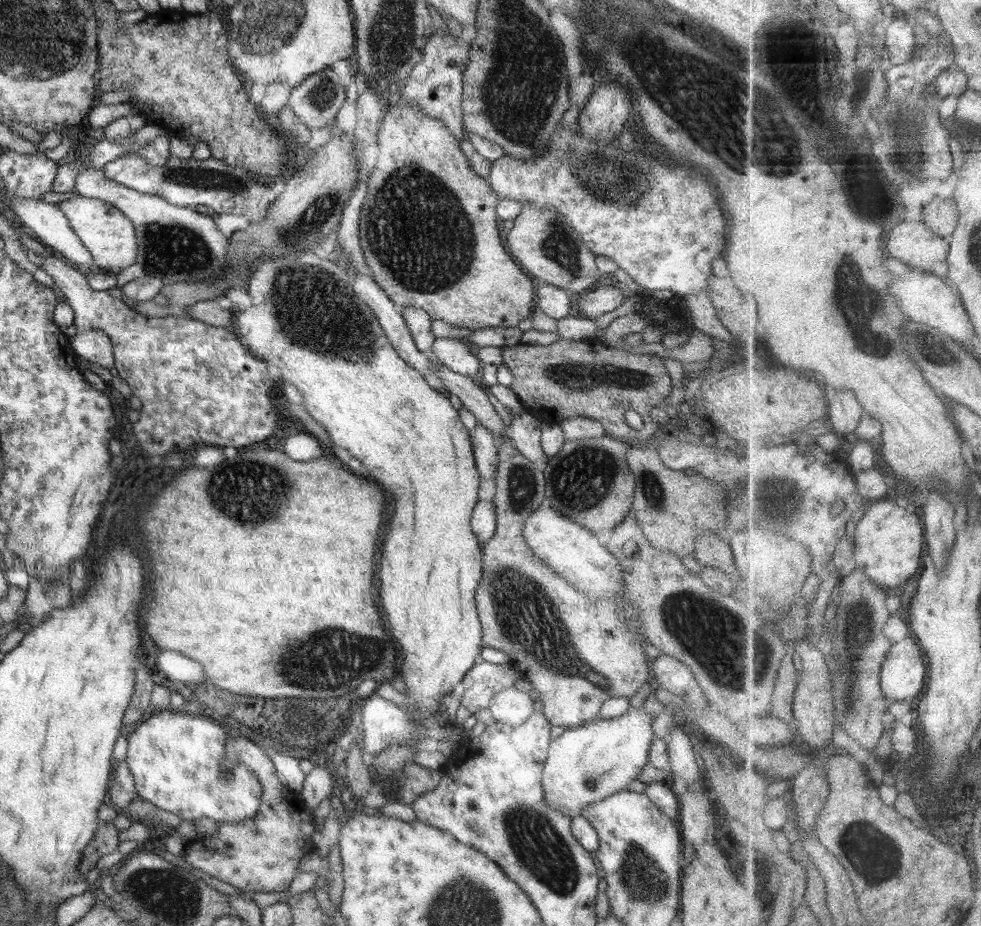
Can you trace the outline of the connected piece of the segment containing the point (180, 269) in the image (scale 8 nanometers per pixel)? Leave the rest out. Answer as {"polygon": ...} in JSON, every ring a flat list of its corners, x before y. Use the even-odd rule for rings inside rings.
{"polygon":[[82,167,76,175,73,190,86,198,103,200,117,208,133,222,137,238,137,259,116,276,117,287,149,276,162,278,164,282,214,282,223,275,227,261,227,238,214,223,212,213,195,211,191,207,170,204,159,196,142,194,123,184,106,178,102,169]]}

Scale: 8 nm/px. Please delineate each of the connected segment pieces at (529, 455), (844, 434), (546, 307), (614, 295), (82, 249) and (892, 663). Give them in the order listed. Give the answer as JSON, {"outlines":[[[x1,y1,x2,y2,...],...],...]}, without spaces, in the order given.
{"outlines":[[[526,411,519,414,511,413,511,415,512,419,507,436,520,451,520,454,542,468,550,458,540,445,540,425,542,421]],[[831,390,831,392,836,393,830,405,831,422,837,434,848,442,854,438,854,432,862,422,864,406,853,390]],[[535,279,534,283,537,309,556,320,570,316,570,292,542,279]],[[610,285,588,290,578,302,578,316,595,320,608,312,612,312,626,302,622,291]],[[40,198,14,199,11,209,20,217,23,227,32,229,33,237,42,245,54,248,72,264,94,266,92,253,82,241,56,205,41,201]],[[909,636,896,643,882,671,885,695,892,701,912,700,926,686,928,664,920,641]]]}

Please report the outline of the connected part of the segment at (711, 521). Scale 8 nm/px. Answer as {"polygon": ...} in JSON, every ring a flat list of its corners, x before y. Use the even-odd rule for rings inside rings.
{"polygon":[[640,443,630,445,626,453,626,460,632,474,635,476,635,492,633,498,633,513,640,523,642,531,654,548,673,554,674,557,682,560,686,556,695,554,695,541,705,532,726,533,734,525,734,522,726,517,724,508,720,508,722,496,718,492,708,490,712,486,712,481,704,477,701,473,675,471,668,468,659,457,657,449,644,447]]}

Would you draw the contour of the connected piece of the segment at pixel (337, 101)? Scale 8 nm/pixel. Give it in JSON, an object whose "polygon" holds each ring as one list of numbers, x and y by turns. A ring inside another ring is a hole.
{"polygon":[[329,67,294,87,287,106,304,126,316,131,336,118,345,101,345,87,340,84,338,74]]}

